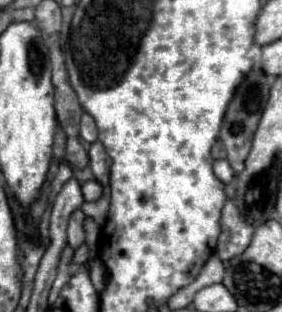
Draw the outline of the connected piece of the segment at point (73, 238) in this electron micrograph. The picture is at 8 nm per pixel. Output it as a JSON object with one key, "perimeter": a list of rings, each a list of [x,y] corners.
{"perimeter":[[[76,210],[70,216],[70,222],[68,222],[68,244],[76,250],[78,246],[84,244],[84,238],[86,238],[86,232],[84,232],[84,214],[82,214],[82,210]]]}

